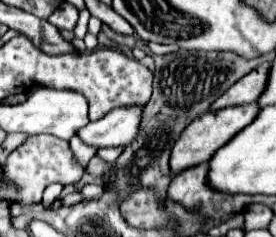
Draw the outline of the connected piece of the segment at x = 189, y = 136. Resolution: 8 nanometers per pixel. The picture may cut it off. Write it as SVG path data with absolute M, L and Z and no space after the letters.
M248 103L248 105L236 105L236 107L226 107L220 111L208 111L204 115L200 115L196 121L192 121L180 135L180 139L176 141L174 149L172 149L172 157L170 157L170 169L172 173L180 173L186 167L194 167L200 165L204 161L208 161L224 143L228 143L238 131L242 131L256 115L258 115L260 107L256 107L256 103Z

